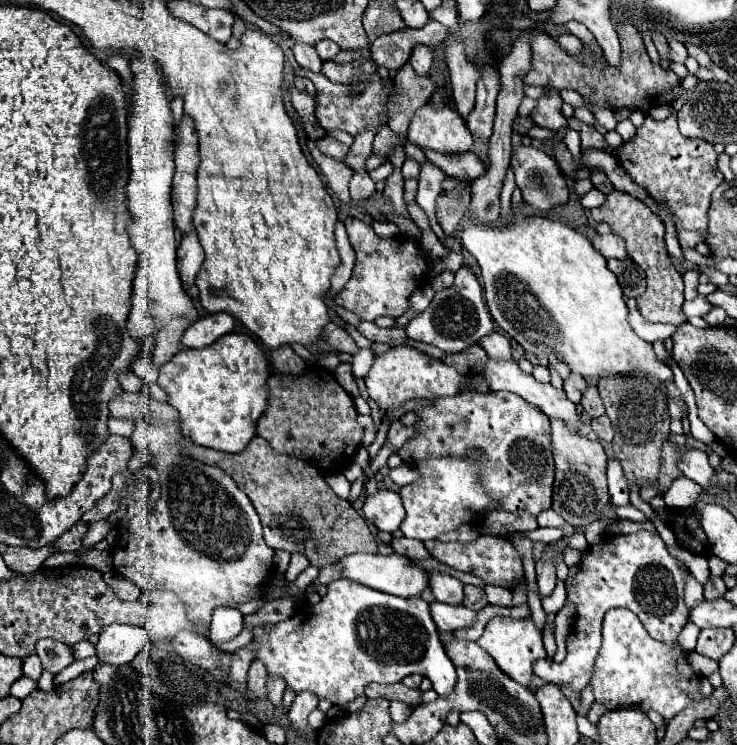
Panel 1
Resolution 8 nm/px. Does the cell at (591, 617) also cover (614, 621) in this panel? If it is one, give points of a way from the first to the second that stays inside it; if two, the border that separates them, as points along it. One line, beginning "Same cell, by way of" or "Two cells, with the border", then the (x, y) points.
Two cells, with the border (592, 673), (598, 651), (601, 647), (603, 618), (610, 609), (630, 609), (632, 613), (638, 616), (646, 631), (656, 641), (665, 642)

